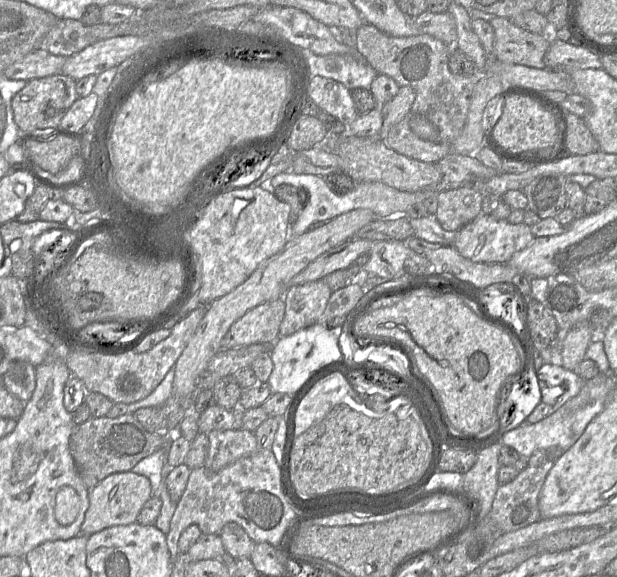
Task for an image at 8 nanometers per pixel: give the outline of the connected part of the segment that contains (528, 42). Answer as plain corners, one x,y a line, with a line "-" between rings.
499,16
490,20
494,28
496,59
503,63
519,64
544,69
545,54
551,44
551,35
526,31
508,18

